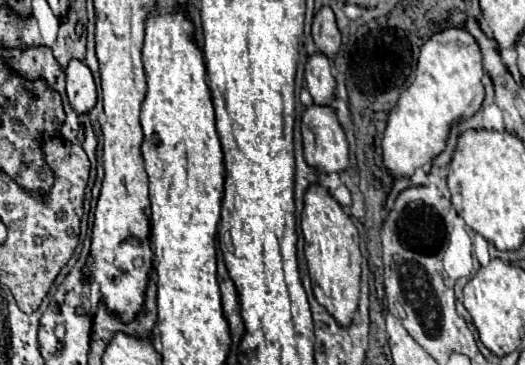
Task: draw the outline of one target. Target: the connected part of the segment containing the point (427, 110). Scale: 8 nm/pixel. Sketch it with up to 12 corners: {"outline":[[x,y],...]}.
{"outline":[[466,28],[424,42],[388,114],[384,164],[412,176],[482,106]]}

